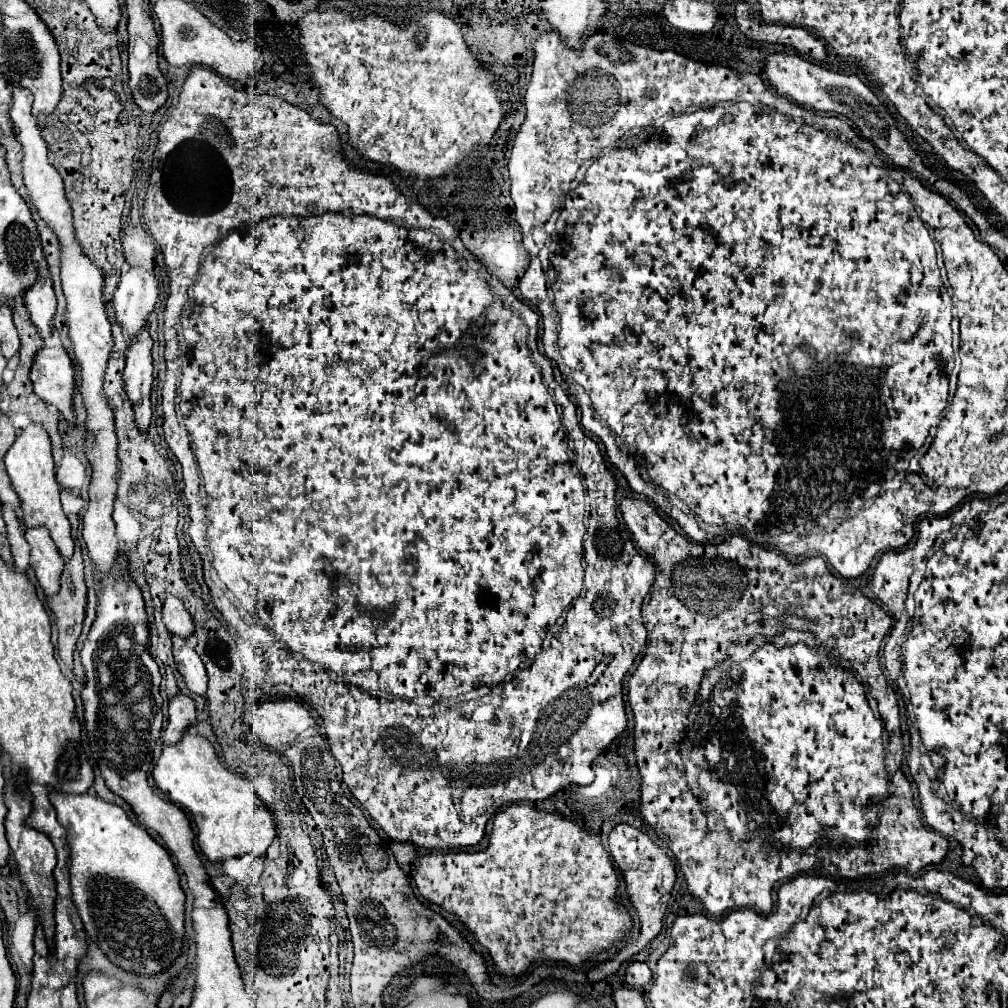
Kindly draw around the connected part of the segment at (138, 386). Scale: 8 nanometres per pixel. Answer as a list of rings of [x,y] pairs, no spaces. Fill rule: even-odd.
[[[148,326],[138,332],[136,340],[130,344],[126,352],[126,368],[124,368],[124,390],[134,406],[136,422],[142,430],[150,424],[150,388],[152,388],[152,338],[148,334]]]

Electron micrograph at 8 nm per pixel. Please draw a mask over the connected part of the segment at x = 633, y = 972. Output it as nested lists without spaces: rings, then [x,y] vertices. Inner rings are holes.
[[[630,962],[628,968],[626,968],[626,982],[632,986],[632,988],[638,988],[638,986],[644,986],[648,984],[652,978],[652,972],[648,968],[646,962]]]

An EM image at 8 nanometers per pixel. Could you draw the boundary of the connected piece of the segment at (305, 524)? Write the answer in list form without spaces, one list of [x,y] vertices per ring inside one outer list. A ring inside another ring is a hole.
[[[192,66],[192,68],[190,68],[190,72],[188,72],[188,76],[186,76],[186,80],[184,80],[184,84],[182,84],[182,92],[180,92],[180,98],[178,98],[178,104],[176,104],[176,108],[174,108],[174,110],[172,110],[172,114],[170,114],[170,118],[168,118],[168,120],[166,120],[166,122],[162,122],[162,124],[160,124],[160,132],[158,132],[158,146],[156,146],[156,152],[154,152],[154,160],[156,160],[156,170],[154,170],[154,172],[152,172],[152,176],[150,176],[150,186],[148,186],[148,192],[146,192],[146,196],[144,196],[144,214],[142,214],[142,216],[144,216],[144,222],[146,222],[146,224],[148,224],[148,228],[150,228],[150,234],[152,234],[152,238],[154,238],[154,240],[156,240],[156,242],[158,242],[158,246],[160,246],[160,248],[162,248],[162,254],[164,254],[164,262],[166,262],[166,272],[168,272],[168,278],[170,278],[170,294],[168,294],[168,300],[166,300],[166,312],[164,312],[164,338],[166,338],[166,352],[164,352],[164,358],[166,358],[166,380],[164,380],[164,388],[162,388],[162,410],[164,410],[164,424],[162,424],[162,428],[164,428],[164,438],[166,438],[166,442],[168,442],[168,446],[170,446],[170,450],[172,450],[172,452],[174,452],[174,456],[176,456],[176,458],[178,458],[178,462],[180,462],[180,464],[182,464],[182,476],[184,476],[184,484],[186,484],[186,486],[184,486],[184,495],[185,495],[185,498],[186,498],[186,500],[187,500],[187,503],[188,503],[188,510],[190,510],[190,520],[191,520],[191,523],[190,523],[190,526],[189,526],[189,528],[188,528],[188,534],[189,534],[189,536],[190,536],[190,538],[192,538],[192,539],[191,539],[191,540],[192,540],[192,542],[194,542],[194,546],[196,546],[196,550],[198,550],[198,552],[200,552],[200,555],[201,555],[201,557],[208,557],[208,560],[206,560],[206,562],[204,562],[204,580],[206,580],[206,584],[207,584],[207,586],[208,586],[208,588],[210,588],[210,594],[212,594],[212,602],[214,602],[214,604],[216,604],[216,608],[218,608],[218,610],[220,610],[220,613],[221,613],[221,615],[222,615],[222,618],[223,618],[223,620],[224,620],[224,622],[225,622],[225,623],[226,623],[226,624],[228,624],[228,628],[230,628],[230,630],[232,630],[232,634],[234,634],[234,636],[236,636],[236,642],[238,642],[238,648],[240,648],[240,656],[242,656],[242,666],[244,666],[244,676],[242,676],[242,678],[244,678],[244,680],[242,680],[242,681],[241,681],[241,682],[242,682],[242,683],[241,683],[241,687],[242,687],[242,689],[241,689],[241,690],[243,690],[243,689],[245,689],[245,688],[247,688],[247,687],[249,687],[249,688],[250,688],[250,687],[251,687],[251,688],[253,688],[253,687],[254,687],[254,688],[255,688],[255,689],[257,689],[257,688],[260,688],[260,690],[264,690],[264,692],[266,692],[266,694],[268,694],[268,696],[292,696],[292,698],[298,698],[298,700],[304,700],[304,702],[308,702],[308,704],[312,704],[312,706],[314,706],[314,708],[316,708],[316,712],[318,712],[318,714],[320,714],[320,716],[322,716],[322,720],[324,720],[324,732],[326,732],[326,738],[328,738],[328,742],[330,742],[330,750],[332,750],[332,754],[334,754],[334,758],[336,758],[336,760],[338,760],[338,762],[340,762],[340,766],[342,766],[342,772],[344,772],[344,784],[346,784],[346,786],[348,786],[348,788],[350,788],[350,792],[352,792],[352,794],[354,794],[354,798],[356,798],[356,800],[358,800],[358,802],[360,802],[360,804],[362,804],[362,806],[364,806],[364,808],[366,808],[366,810],[368,810],[368,814],[370,814],[370,816],[372,816],[372,818],[374,818],[374,820],[376,820],[376,822],[378,822],[378,824],[380,824],[380,826],[382,826],[382,830],[384,830],[384,832],[386,832],[386,834],[388,834],[388,836],[390,836],[390,838],[392,838],[392,840],[396,840],[396,842],[412,842],[412,844],[416,844],[416,846],[418,846],[418,848],[426,848],[426,850],[462,850],[462,848],[476,848],[476,846],[480,846],[480,842],[482,842],[482,838],[484,838],[484,836],[486,836],[486,824],[488,824],[488,820],[490,820],[490,818],[492,818],[492,814],[498,814],[498,812],[500,812],[500,810],[502,810],[502,808],[504,808],[504,806],[510,806],[510,804],[516,804],[516,802],[538,802],[538,800],[546,800],[546,798],[548,798],[548,796],[552,796],[552,794],[554,794],[554,792],[558,792],[558,790],[560,790],[560,788],[564,788],[564,786],[568,786],[568,784],[572,784],[572,783],[573,783],[573,784],[576,784],[576,785],[580,785],[580,786],[586,786],[586,785],[589,785],[589,784],[590,784],[590,783],[591,783],[591,782],[592,782],[592,781],[593,781],[593,780],[594,780],[594,772],[593,772],[593,771],[592,771],[592,768],[591,768],[591,763],[592,763],[592,760],[594,760],[594,758],[596,758],[596,756],[598,756],[598,754],[600,754],[600,752],[602,752],[602,750],[604,750],[604,748],[606,748],[606,746],[608,746],[608,744],[610,744],[610,742],[612,742],[612,740],[614,740],[614,738],[616,738],[616,736],[618,736],[618,734],[622,734],[622,730],[624,730],[624,728],[626,728],[626,714],[624,714],[624,700],[622,700],[622,678],[624,678],[624,676],[626,676],[626,672],[628,672],[628,668],[630,668],[630,666],[632,666],[632,662],[634,662],[634,658],[636,658],[636,656],[638,656],[638,652],[640,652],[640,650],[642,650],[642,648],[644,648],[644,644],[646,644],[646,628],[644,628],[644,624],[642,624],[642,616],[640,616],[640,606],[642,606],[642,600],[644,600],[644,596],[646,596],[646,594],[648,594],[648,590],[650,590],[650,586],[652,586],[652,582],[654,582],[654,564],[652,564],[652,562],[650,562],[650,560],[648,560],[648,558],[644,558],[644,556],[642,556],[642,554],[640,554],[640,552],[638,552],[638,550],[636,550],[636,548],[634,548],[634,542],[632,542],[632,536],[630,536],[630,532],[628,532],[628,530],[626,530],[626,528],[622,528],[622,526],[620,526],[620,522],[618,522],[618,516],[616,516],[616,496],[614,496],[614,494],[616,494],[616,484],[614,484],[614,478],[612,478],[612,472],[610,472],[610,470],[608,470],[608,466],[606,466],[606,462],[604,462],[604,457],[603,457],[603,455],[602,455],[602,453],[601,453],[601,451],[600,451],[600,450],[598,450],[598,445],[597,445],[597,444],[596,444],[596,443],[595,443],[595,442],[594,442],[594,441],[593,441],[593,440],[591,440],[591,439],[590,439],[590,438],[588,438],[588,437],[587,437],[587,436],[585,436],[585,434],[584,434],[584,433],[583,433],[583,431],[582,431],[582,429],[581,429],[581,427],[580,427],[580,424],[579,424],[579,419],[578,419],[578,417],[577,417],[577,413],[576,413],[576,406],[575,406],[575,405],[574,405],[574,404],[573,404],[573,403],[572,403],[572,402],[570,402],[570,398],[568,398],[568,394],[566,394],[566,392],[564,392],[564,390],[562,390],[562,386],[560,386],[560,384],[558,384],[558,382],[556,382],[556,380],[554,380],[554,374],[552,374],[552,364],[550,364],[550,360],[548,360],[548,358],[546,358],[546,356],[544,356],[544,354],[540,354],[540,352],[538,352],[538,348],[536,348],[536,328],[538,328],[538,316],[536,316],[536,312],[534,312],[534,310],[532,310],[532,308],[530,308],[530,306],[526,306],[526,304],[524,304],[524,302],[520,302],[520,300],[518,300],[518,298],[516,298],[516,296],[514,296],[514,294],[512,294],[512,292],[510,292],[510,290],[508,290],[508,288],[504,288],[504,284],[502,284],[502,282],[500,282],[500,280],[498,280],[498,278],[494,278],[494,276],[490,276],[490,274],[488,274],[488,270],[486,270],[486,268],[484,268],[484,266],[482,266],[482,262],[478,262],[478,260],[476,260],[476,258],[474,258],[474,256],[473,256],[473,255],[472,255],[472,254],[471,254],[471,253],[470,253],[470,252],[469,252],[469,251],[468,251],[468,250],[467,250],[467,249],[466,249],[466,248],[465,248],[465,246],[464,246],[464,244],[463,244],[463,242],[462,242],[462,241],[461,241],[461,240],[460,240],[460,238],[459,238],[459,237],[458,237],[458,236],[457,236],[457,237],[456,237],[456,238],[454,238],[454,236],[456,236],[456,232],[454,232],[454,228],[452,228],[452,224],[450,224],[450,222],[446,222],[446,220],[444,220],[444,218],[440,218],[440,216],[434,216],[434,214],[430,214],[430,212],[428,212],[428,210],[426,210],[426,208],[424,208],[424,206],[420,206],[420,204],[418,204],[418,202],[416,202],[416,200],[414,200],[414,198],[408,198],[408,196],[402,196],[402,194],[400,194],[400,192],[398,192],[398,190],[396,190],[396,186],[394,186],[394,184],[392,184],[392,180],[390,180],[390,178],[386,178],[386,176],[374,176],[374,174],[366,174],[366,172],[360,172],[360,170],[358,170],[358,168],[354,168],[354,166],[350,166],[350,164],[348,164],[348,162],[346,162],[346,160],[344,160],[344,158],[342,158],[342,154],[340,154],[340,152],[338,152],[338,148],[340,148],[340,138],[338,138],[338,132],[336,132],[336,128],[334,128],[334,126],[332,126],[332,124],[322,124],[322,122],[318,122],[318,120],[314,120],[314,118],[312,118],[312,116],[310,116],[310,114],[308,114],[308,112],[304,112],[304,110],[300,110],[300,108],[296,108],[296,106],[292,106],[292,104],[288,104],[288,102],[286,102],[286,100],[282,100],[282,98],[278,98],[278,96],[270,96],[270,94],[248,94],[248,92],[246,92],[246,90],[236,90],[236,88],[232,88],[232,86],[230,86],[230,84],[228,84],[228,82],[224,82],[224,80],[222,80],[222,78],[220,78],[220,76],[218,76],[218,74],[214,74],[214,72],[212,72],[212,70],[208,70],[208,68],[202,68],[202,66]],[[248,220],[254,220],[254,222],[258,222],[258,220],[262,220],[262,222],[258,222],[258,224],[256,224],[256,226],[254,226],[254,228],[250,228],[250,230],[234,230],[234,228],[238,228],[238,226],[240,226],[240,224],[244,224],[244,222],[248,222]],[[430,230],[434,230],[434,232],[438,232],[438,234],[442,234],[442,236],[446,236],[446,240],[452,240],[452,238],[454,238],[454,239],[453,239],[453,242],[452,242],[452,246],[453,246],[453,247],[454,247],[454,248],[452,248],[452,246],[450,246],[450,242],[446,242],[446,240],[440,240],[440,238],[438,238],[438,236],[436,236],[436,234],[434,234],[434,232],[430,232]],[[382,380],[392,380],[392,384],[394,384],[394,386],[400,386],[400,388],[402,388],[402,390],[400,390],[400,392],[390,392],[390,388],[386,388],[386,384],[382,384]],[[382,630],[384,630],[384,632],[390,632],[390,634],[388,634],[388,636],[382,636],[382,638],[378,638],[378,634],[380,634],[380,632],[382,632]],[[512,672],[515,672],[515,674],[516,674],[516,675],[517,675],[517,676],[516,676],[516,675],[514,675],[514,674],[513,674],[513,675],[512,675],[512,676],[510,676],[510,677],[508,677],[508,678],[507,678],[507,679],[505,679],[505,680],[504,680],[504,674],[512,674]],[[477,699],[480,699],[480,702],[481,702],[481,703],[483,703],[483,704],[484,704],[484,703],[489,703],[489,704],[491,704],[491,705],[492,705],[492,704],[493,704],[493,705],[494,705],[494,704],[495,704],[495,703],[496,703],[496,710],[495,710],[495,709],[494,709],[494,708],[492,708],[492,710],[488,710],[488,709],[489,709],[489,707],[488,707],[488,706],[486,706],[486,707],[482,707],[482,708],[477,708],[477,709],[475,709],[475,712],[473,712],[473,713],[472,713],[472,712],[470,712],[470,708],[472,708],[472,704],[470,704],[470,706],[468,706],[468,704],[466,704],[466,706],[464,706],[464,708],[462,708],[462,706],[460,706],[460,704],[458,704],[458,703],[461,703],[461,702],[463,702],[463,701],[464,701],[464,700],[477,700]],[[512,730],[518,730],[518,732],[520,732],[520,730],[522,730],[522,734],[518,734],[518,736],[514,736],[514,732],[512,732]]]

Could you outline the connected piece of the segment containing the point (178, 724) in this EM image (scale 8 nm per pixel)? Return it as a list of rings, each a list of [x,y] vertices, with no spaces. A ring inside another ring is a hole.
[[[176,694],[168,700],[168,724],[164,728],[164,742],[176,744],[184,730],[196,722],[194,700],[186,694]]]

